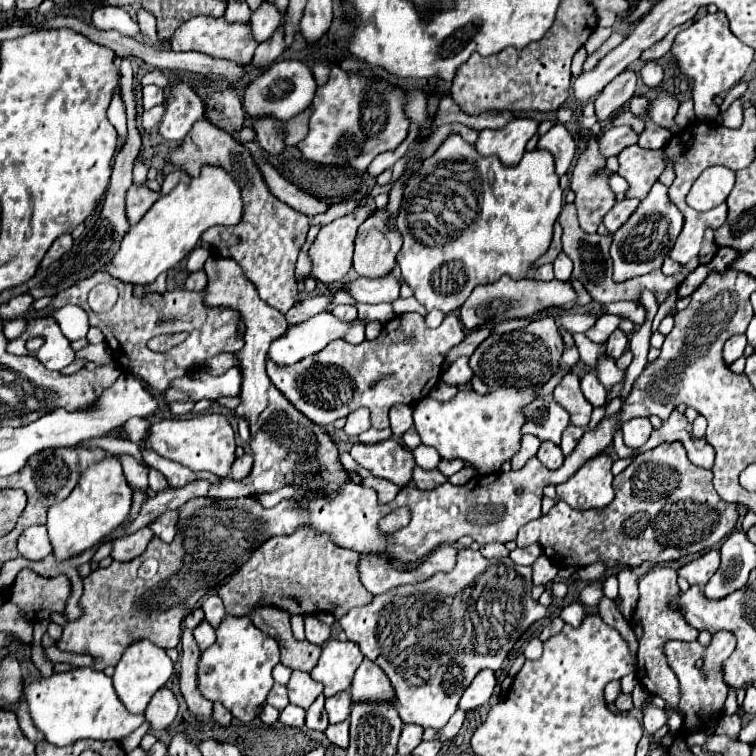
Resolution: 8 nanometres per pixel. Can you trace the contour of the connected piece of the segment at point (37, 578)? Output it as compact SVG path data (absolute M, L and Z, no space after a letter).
M24 569L13 583L11 601L19 605L23 615L29 615L31 609L31 621L41 621L53 611L61 611L69 593L71 585L65 575L43 577L31 569Z

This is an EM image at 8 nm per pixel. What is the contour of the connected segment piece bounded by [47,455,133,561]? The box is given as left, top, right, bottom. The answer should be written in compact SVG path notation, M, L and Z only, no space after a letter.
M107 455L105 459L87 467L81 473L79 483L75 485L71 495L65 501L53 505L47 513L47 529L53 545L53 555L61 561L97 545L107 533L129 519L131 497L133 491L125 481L121 461L117 457Z

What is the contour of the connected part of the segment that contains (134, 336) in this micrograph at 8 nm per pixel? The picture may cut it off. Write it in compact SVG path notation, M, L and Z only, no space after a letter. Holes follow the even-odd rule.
M99 271L93 277L87 277L83 281L77 281L75 285L59 291L55 299L51 301L51 309L59 309L65 305L77 305L87 311L89 325L99 327L109 341L113 361L121 363L121 369L139 375L141 381L149 385L151 391L163 393L167 385L175 377L183 377L191 365L201 365L205 359L229 351L237 353L243 347L243 339L237 337L237 323L239 323L239 311L227 309L227 307L205 307L203 305L203 293L191 293L185 289L177 291L165 291L165 293L147 293L143 297L133 295L133 287L129 283L121 283L119 279L113 279L107 271ZM97 283L113 283L119 289L119 299L115 307L107 313L95 313L91 311L87 303L87 293ZM179 331L187 331L189 339L175 345L173 349L165 353L155 353L147 347L147 341L155 335L173 335Z

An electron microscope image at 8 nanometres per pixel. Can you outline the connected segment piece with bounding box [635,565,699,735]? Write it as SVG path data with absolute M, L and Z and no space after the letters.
M655 565L651 567L641 579L639 579L639 603L635 609L635 627L637 627L637 639L639 639L639 651L637 651L637 679L639 683L651 693L659 695L667 701L667 713L669 713L669 729L673 735L681 729L681 717L671 707L677 707L677 677L667 665L667 657L663 653L663 647L669 639L681 639L681 641L695 641L699 631L691 629L675 609L669 607L671 601L675 601L675 593L679 593L677 587L677 573L671 567Z

